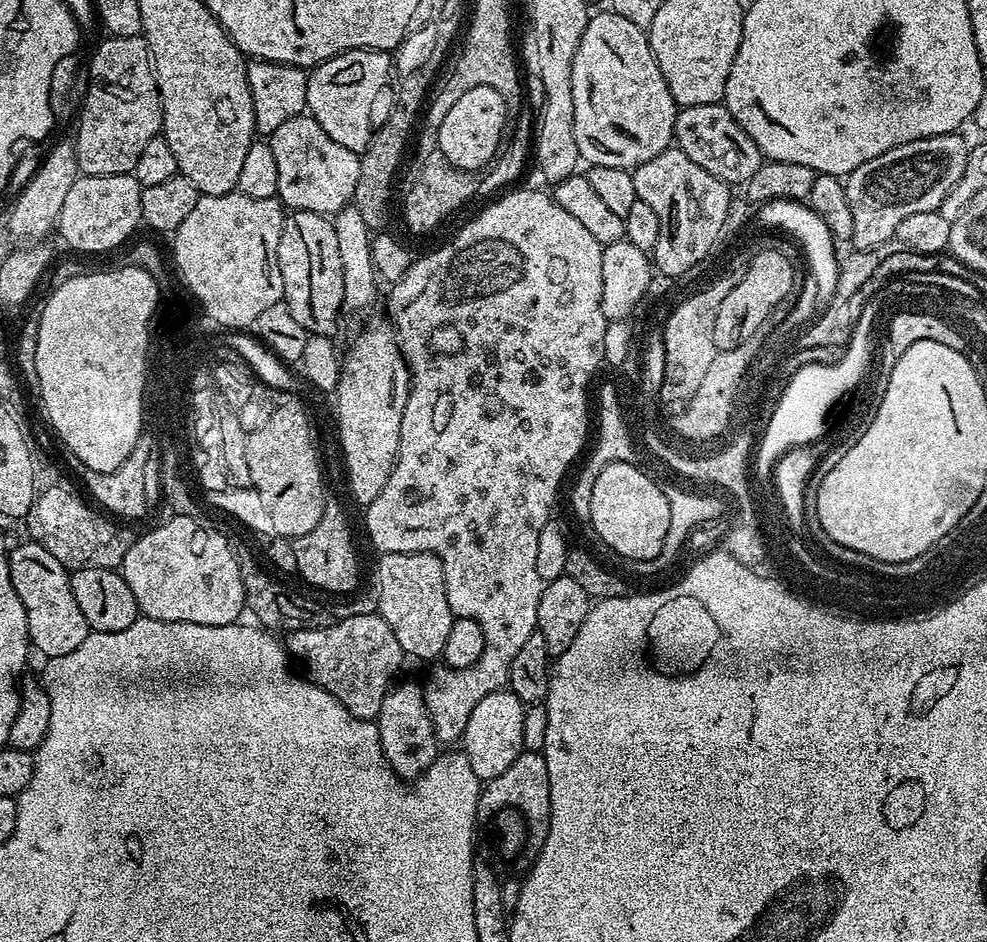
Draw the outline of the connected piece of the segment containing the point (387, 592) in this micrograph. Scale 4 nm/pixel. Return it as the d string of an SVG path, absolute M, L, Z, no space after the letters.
M386 552L376 564L375 611L394 630L405 657L432 660L443 657L454 619L446 598L442 562L429 552Z

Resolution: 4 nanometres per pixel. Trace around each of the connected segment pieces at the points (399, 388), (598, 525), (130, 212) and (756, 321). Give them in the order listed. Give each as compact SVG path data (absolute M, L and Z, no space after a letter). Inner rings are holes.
M387 323L368 328L342 356L340 381L334 393L336 399L336 424L340 427L340 448L344 451L344 472L348 475L348 488L360 506L367 506L382 494L382 486L390 478L390 470L396 464L398 442L402 434L402 410L406 410L406 398L410 394L412 373L400 352L396 333Z
M614 462L606 466L598 478L594 478L594 490L590 494L590 527L608 548L613 548L628 560L651 562L664 549L666 534L670 530L670 506L660 486L642 472L626 462Z
M80 174L70 190L67 191L66 202L62 205L58 221L58 233L60 232L61 238L76 252L108 252L111 248L119 249L124 244L123 240L136 227L141 227L140 190L140 183L132 174L127 176L85 176Z
M762 250L750 262L749 269L738 282L738 286L726 298L722 298L718 315L714 317L714 346L717 352L725 352L746 342L746 338L750 338L754 330L766 320L772 304L789 299L788 291L796 280L796 268L787 254L784 250Z

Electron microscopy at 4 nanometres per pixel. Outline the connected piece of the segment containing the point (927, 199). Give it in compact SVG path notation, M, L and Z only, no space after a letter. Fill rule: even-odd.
M959 131L947 132L894 146L886 150L886 154L870 158L870 162L862 162L862 166L848 173L844 189L846 202L850 202L851 243L857 249L877 248L893 239L898 222L904 221L909 214L939 209L942 198L954 190L954 182L958 182L962 170L966 170L970 144L960 135Z

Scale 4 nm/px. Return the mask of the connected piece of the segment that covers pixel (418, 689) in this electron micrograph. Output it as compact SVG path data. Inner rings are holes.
M419 683L399 684L389 691L388 697L382 702L380 713L374 717L374 723L386 762L400 779L411 782L437 763L438 741L426 710L423 687Z

